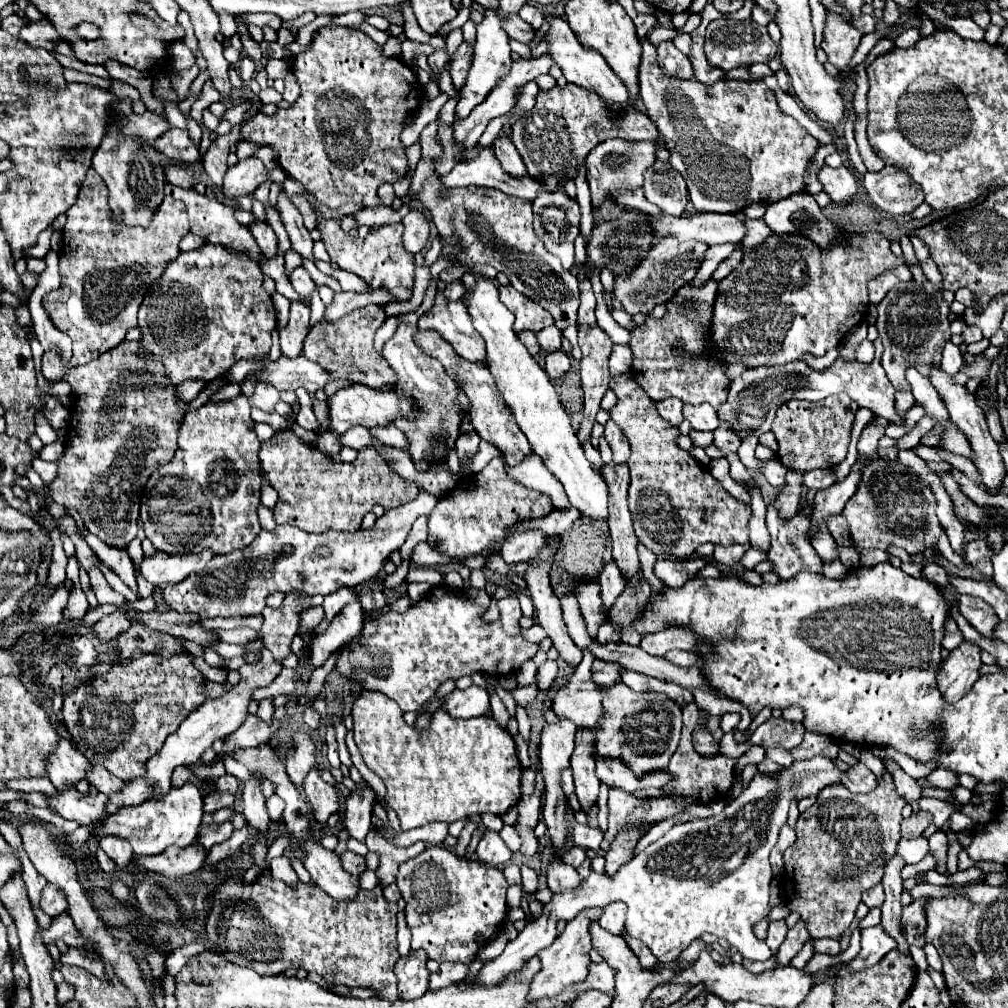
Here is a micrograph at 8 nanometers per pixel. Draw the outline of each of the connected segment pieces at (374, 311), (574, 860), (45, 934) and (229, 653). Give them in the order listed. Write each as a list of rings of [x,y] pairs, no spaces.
[[[367,305],[363,309],[351,311],[349,315],[345,315],[343,319],[339,319],[335,323],[319,321],[305,337],[303,355],[307,359],[319,363],[321,367],[325,367],[333,379],[343,377],[351,383],[363,383],[369,387],[383,387],[383,385],[393,387],[397,383],[397,373],[393,373],[391,365],[383,359],[381,353],[377,353],[377,349],[373,345],[375,331],[377,331],[377,327],[383,325],[385,319],[387,319],[387,315],[385,315],[383,307]]]
[[[571,847],[571,849],[567,849],[565,855],[563,855],[563,861],[569,863],[569,865],[573,865],[575,869],[579,869],[585,859],[587,859],[587,851],[581,849],[581,847]]]
[[[61,913],[61,915],[53,917],[53,921],[47,929],[39,927],[39,937],[41,937],[43,943],[55,943],[57,939],[63,939],[71,947],[81,947],[83,941],[77,935],[79,933],[73,927],[73,919],[67,913]]]
[[[217,643],[217,645],[211,645],[211,651],[215,651],[219,657],[223,659],[230,659],[233,657],[242,656],[245,654],[246,645],[235,645],[229,643]]]

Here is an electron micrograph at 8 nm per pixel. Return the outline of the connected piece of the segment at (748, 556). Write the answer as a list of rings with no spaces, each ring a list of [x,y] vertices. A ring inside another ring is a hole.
[[[749,549],[749,553],[745,553],[745,557],[741,557],[739,563],[745,569],[755,569],[755,565],[761,563],[761,561],[765,561],[765,559],[767,559],[767,553],[761,553],[759,549]]]

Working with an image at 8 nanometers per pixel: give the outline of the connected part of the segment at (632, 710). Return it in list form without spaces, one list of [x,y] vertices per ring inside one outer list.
[[[617,683],[607,689],[607,697],[603,699],[605,719],[595,727],[595,747],[603,757],[619,757],[633,769],[637,777],[653,769],[665,769],[673,751],[677,749],[681,737],[681,707],[661,693],[635,693],[625,683]]]

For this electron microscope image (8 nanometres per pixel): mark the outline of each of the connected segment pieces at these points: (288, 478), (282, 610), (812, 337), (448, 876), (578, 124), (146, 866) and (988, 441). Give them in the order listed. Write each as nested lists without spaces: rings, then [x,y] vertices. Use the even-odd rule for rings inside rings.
[[[285,429],[285,431],[275,431],[275,435],[269,441],[261,443],[259,461],[261,461],[263,477],[279,493],[279,503],[273,509],[275,521],[295,525],[307,533],[323,533],[329,529],[353,533],[359,529],[363,515],[371,511],[375,505],[405,505],[417,497],[417,485],[403,481],[393,471],[393,467],[381,457],[381,451],[375,447],[359,449],[359,455],[353,463],[345,463],[345,461],[337,463],[337,461],[329,461],[329,457],[316,447],[303,444],[297,435],[293,435],[291,429]]]
[[[287,593],[279,609],[267,607],[263,611],[263,627],[259,629],[259,639],[265,641],[265,647],[281,665],[287,655],[291,655],[291,641],[299,629],[299,615],[315,605],[321,605],[323,597],[305,595],[305,593]]]
[[[867,233],[865,237],[857,235],[849,249],[831,245],[825,251],[801,235],[767,237],[763,245],[745,255],[741,265],[719,283],[711,331],[713,345],[719,351],[717,355],[729,361],[729,365],[745,363],[747,367],[785,365],[801,359],[803,353],[817,357],[825,355],[829,349],[835,349],[855,325],[867,319],[867,283],[899,263],[903,263],[903,259],[891,253],[887,237],[881,233]]]
[[[441,845],[427,847],[421,855],[405,861],[399,867],[397,887],[407,903],[405,921],[413,935],[411,947],[425,949],[429,959],[437,959],[439,963],[443,963],[443,961],[471,963],[479,951],[479,945],[475,943],[475,935],[483,935],[485,939],[489,939],[495,931],[499,931],[499,925],[503,923],[503,919],[507,915],[507,903],[505,903],[507,881],[505,881],[503,871],[497,867],[481,865],[479,861],[459,859],[455,853],[451,853],[449,849],[445,849]]]
[[[569,83],[565,89],[553,87],[549,91],[539,91],[535,97],[535,107],[515,121],[511,141],[523,157],[527,173],[535,181],[541,181],[545,189],[555,191],[565,189],[565,183],[575,177],[579,165],[585,163],[585,157],[595,145],[613,137],[653,141],[659,137],[659,131],[645,113],[635,113],[631,109],[613,113],[595,93]]]
[[[193,843],[185,849],[171,845],[165,853],[151,855],[151,857],[135,857],[135,861],[137,861],[137,867],[143,871],[153,871],[153,873],[177,879],[201,869],[207,855],[209,851],[205,847]]]
[[[933,365],[931,369],[931,383],[935,385],[935,389],[939,391],[939,395],[943,397],[947,409],[949,409],[949,415],[953,419],[953,423],[965,433],[965,437],[969,439],[973,451],[975,451],[975,465],[977,465],[977,471],[981,475],[981,481],[989,487],[989,489],[999,489],[1001,483],[1003,483],[1003,477],[1005,477],[1005,467],[1003,467],[1003,459],[999,455],[999,447],[997,447],[997,441],[991,437],[989,429],[987,429],[987,421],[985,421],[985,413],[981,413],[981,407],[977,405],[977,397],[975,393],[971,393],[965,385],[959,385],[959,383],[953,383],[953,375],[945,373],[941,369],[941,365]]]

